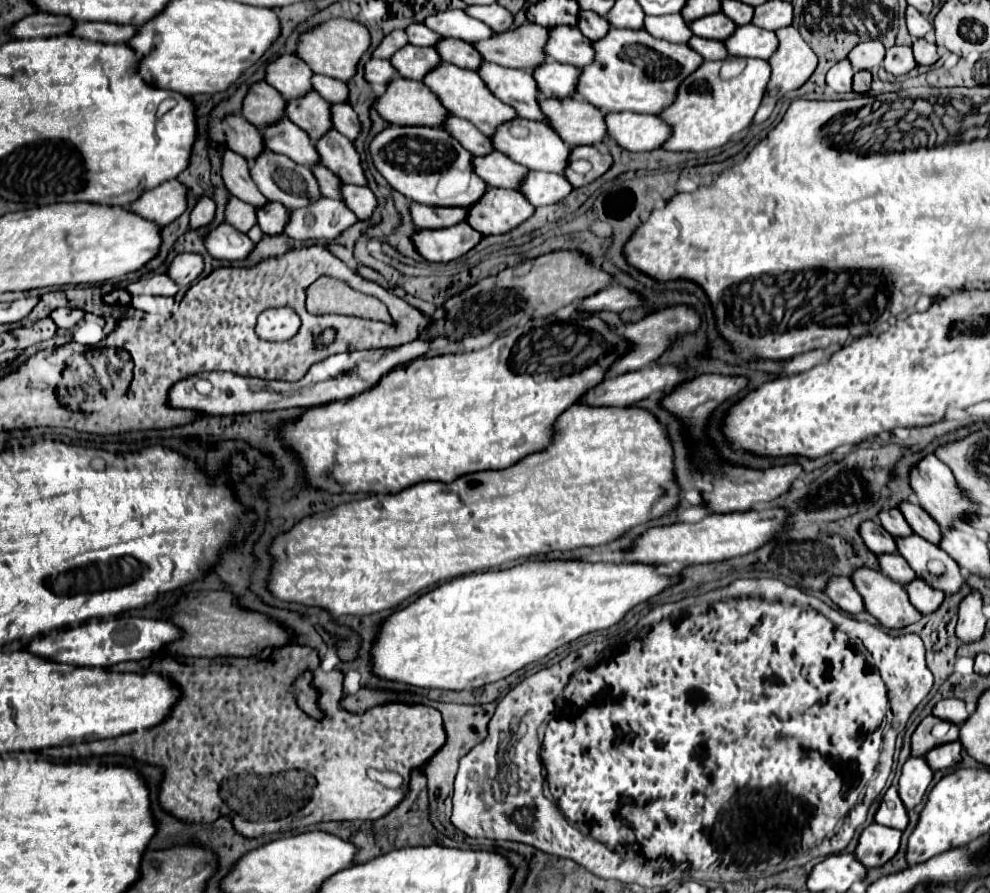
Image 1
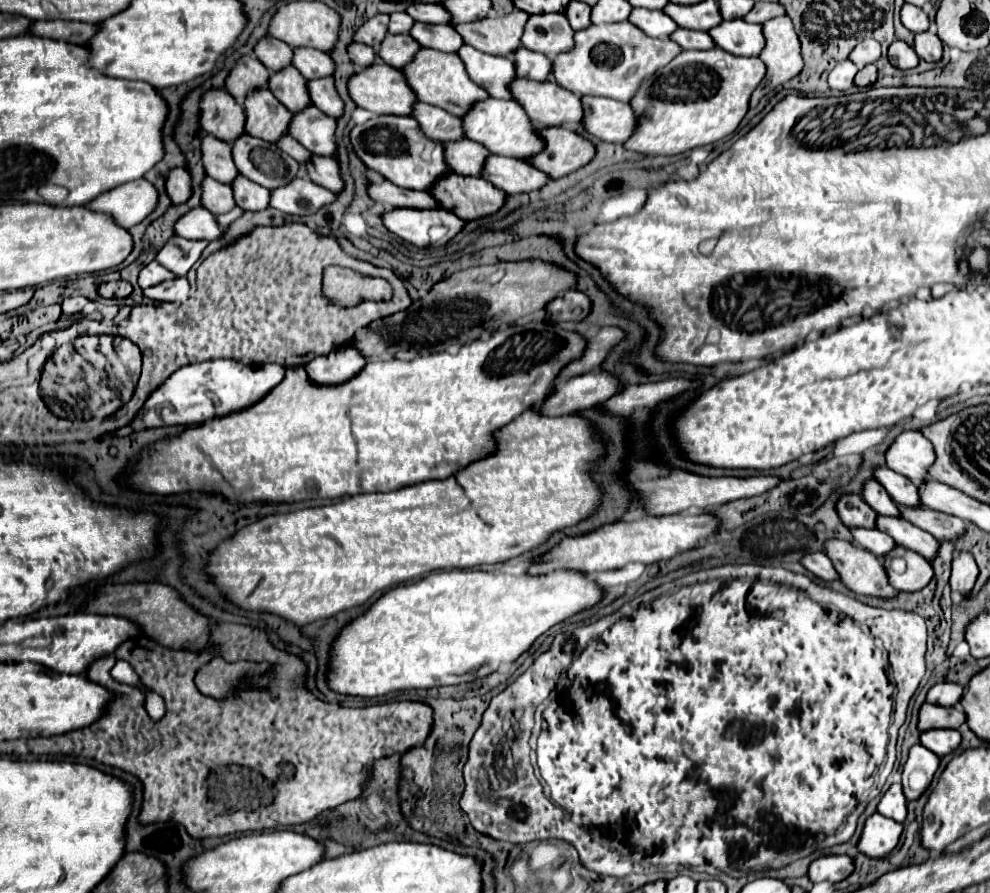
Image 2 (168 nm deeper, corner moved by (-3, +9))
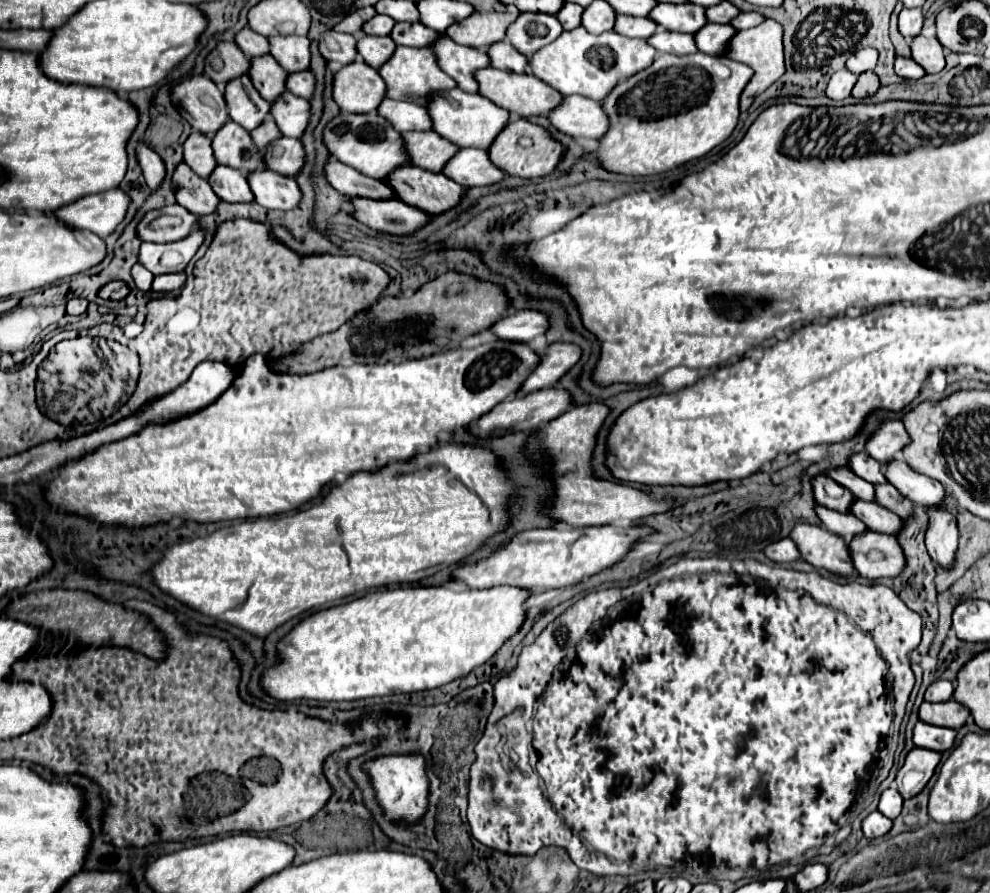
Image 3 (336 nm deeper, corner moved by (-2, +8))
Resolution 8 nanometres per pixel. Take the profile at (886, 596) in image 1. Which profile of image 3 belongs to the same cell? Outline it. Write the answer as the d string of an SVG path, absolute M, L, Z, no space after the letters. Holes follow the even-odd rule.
M799 523L795 529L791 529L791 537L801 553L801 557L811 563L817 569L827 569L835 571L841 575L853 575L855 567L849 555L849 547L843 537L835 533L827 533L827 529L809 525L809 523Z

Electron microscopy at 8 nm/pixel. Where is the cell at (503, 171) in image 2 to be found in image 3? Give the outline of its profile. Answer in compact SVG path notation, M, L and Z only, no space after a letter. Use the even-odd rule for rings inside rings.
M461 149L443 167L443 173L463 187L493 185L503 179L503 171L489 161L487 151L483 149Z

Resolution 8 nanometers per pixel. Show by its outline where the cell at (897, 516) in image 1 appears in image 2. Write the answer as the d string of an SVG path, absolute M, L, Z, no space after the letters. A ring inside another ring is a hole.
M876 480L866 482L862 496L868 502L868 506L872 506L880 516L900 516L896 502L888 496L886 488L880 486Z

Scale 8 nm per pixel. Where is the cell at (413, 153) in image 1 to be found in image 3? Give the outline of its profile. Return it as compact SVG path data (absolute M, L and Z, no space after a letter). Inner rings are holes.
M341 111L335 119L331 119L323 129L323 141L331 157L335 157L341 163L347 163L349 167L361 171L363 175L385 179L395 167L409 165L409 157L403 147L401 133L397 133L383 117L377 113L365 113L365 115L351 115Z

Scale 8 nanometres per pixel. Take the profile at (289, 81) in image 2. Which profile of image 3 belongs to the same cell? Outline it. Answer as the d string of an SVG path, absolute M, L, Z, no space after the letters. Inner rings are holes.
M271 55L253 57L251 69L249 69L247 75L251 77L251 83L255 85L259 95L269 103L275 101L277 95L281 95L285 91L287 71L283 71Z

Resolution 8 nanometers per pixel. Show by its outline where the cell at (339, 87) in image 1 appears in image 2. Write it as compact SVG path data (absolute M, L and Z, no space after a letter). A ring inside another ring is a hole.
M296 48L294 50L294 66L308 80L334 76L334 70L336 70L330 54L314 50L314 48Z

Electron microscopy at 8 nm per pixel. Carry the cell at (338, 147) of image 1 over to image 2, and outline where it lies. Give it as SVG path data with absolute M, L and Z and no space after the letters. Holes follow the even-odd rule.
M310 106L294 114L288 130L288 134L298 142L302 142L310 152L336 160L338 144L334 132L336 132L336 120L320 112L316 106Z

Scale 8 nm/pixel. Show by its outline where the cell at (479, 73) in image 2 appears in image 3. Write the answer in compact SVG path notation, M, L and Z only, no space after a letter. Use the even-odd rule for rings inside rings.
M441 33L433 43L431 49L435 59L439 61L439 69L443 69L451 79L455 79L457 87L467 93L477 93L477 81L473 79L475 69L489 67L487 53L475 47L465 47L451 41L445 33Z

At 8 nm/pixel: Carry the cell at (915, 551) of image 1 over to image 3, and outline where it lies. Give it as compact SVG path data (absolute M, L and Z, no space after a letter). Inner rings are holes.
M855 499L851 503L851 511L859 521L867 525L867 529L877 531L877 533L887 533L887 535L897 535L903 527L903 521L899 515L891 513L889 509L883 509L875 501L859 501Z

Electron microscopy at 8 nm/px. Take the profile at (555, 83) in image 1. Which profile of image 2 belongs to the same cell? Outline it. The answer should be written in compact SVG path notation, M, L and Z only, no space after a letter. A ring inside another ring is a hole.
M520 46L516 50L516 74L518 78L544 82L552 74L552 58L540 56L538 52Z

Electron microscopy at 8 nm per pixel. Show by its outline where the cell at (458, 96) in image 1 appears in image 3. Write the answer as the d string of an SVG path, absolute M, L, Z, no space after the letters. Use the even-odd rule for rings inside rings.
M397 47L395 53L391 55L391 59L379 67L379 73L387 85L389 99L411 101L411 103L417 103L423 107L427 105L427 99L431 93L439 93L439 91L447 91L447 89L457 87L455 81L451 77L447 77L447 73L443 73L437 67L437 61L435 61L431 49L427 49L427 47L423 47L423 49Z

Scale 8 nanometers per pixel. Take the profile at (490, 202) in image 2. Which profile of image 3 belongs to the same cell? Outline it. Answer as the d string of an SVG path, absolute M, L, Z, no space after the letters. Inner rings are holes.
M403 165L403 169L395 169L391 177L385 181L395 189L395 197L405 201L405 205L417 207L429 215L443 213L449 207L461 201L465 187L455 185L443 173L431 173L413 165Z

